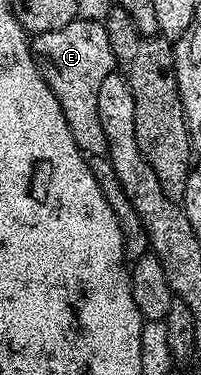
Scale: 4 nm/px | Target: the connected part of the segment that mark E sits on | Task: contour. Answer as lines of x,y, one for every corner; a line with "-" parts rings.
77,18
62,26
62,30
37,32
31,37
32,57
36,59
42,78
54,90
54,98
66,114
66,122
74,134
74,142
89,157
107,153
106,130
98,119
98,90
102,82
116,68
116,55
110,46
110,34
106,34
99,19

